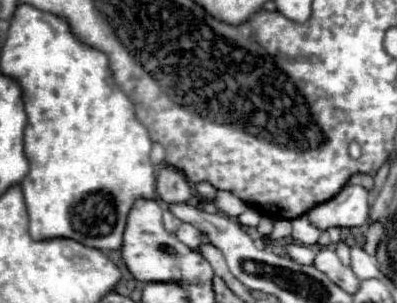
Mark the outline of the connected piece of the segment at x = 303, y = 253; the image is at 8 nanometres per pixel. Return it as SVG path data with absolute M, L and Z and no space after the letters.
M288 243L288 245L286 245L286 251L288 251L288 255L290 255L296 263L302 263L302 265L312 265L318 249L316 249L316 247L298 245L298 243Z

